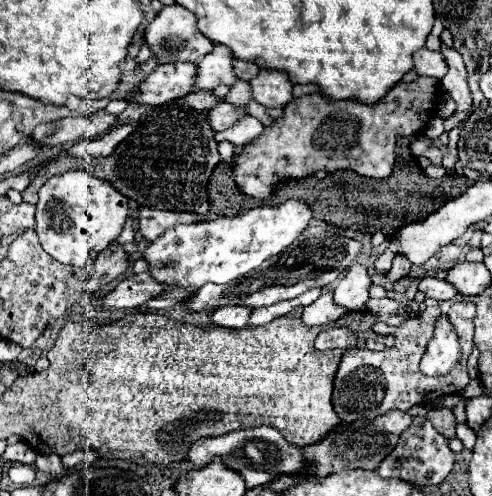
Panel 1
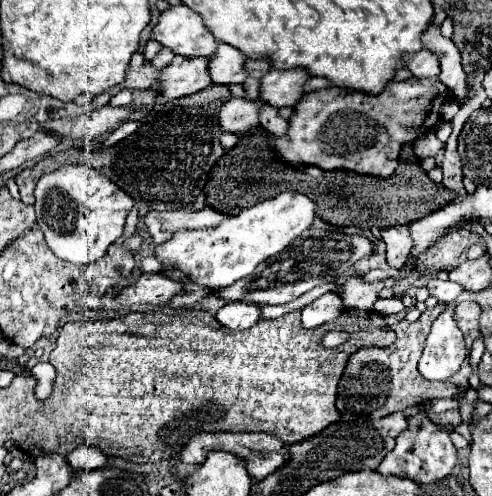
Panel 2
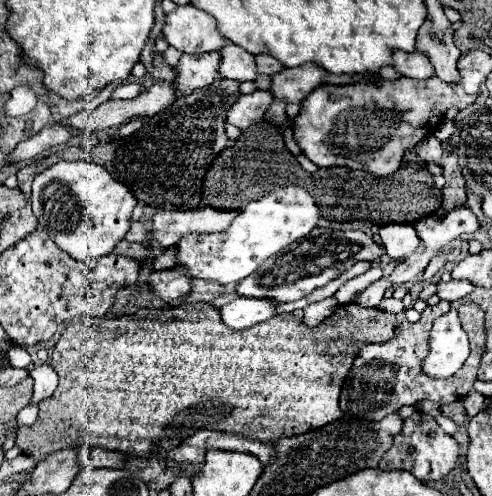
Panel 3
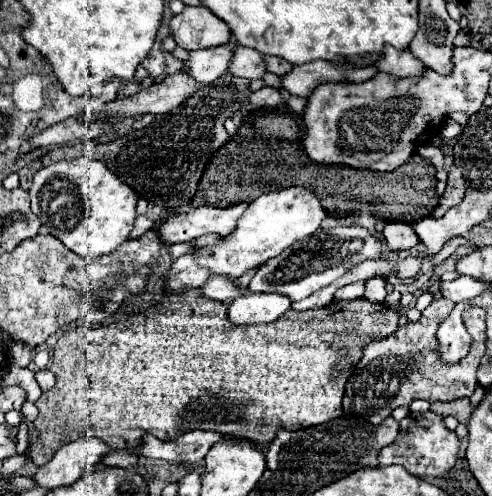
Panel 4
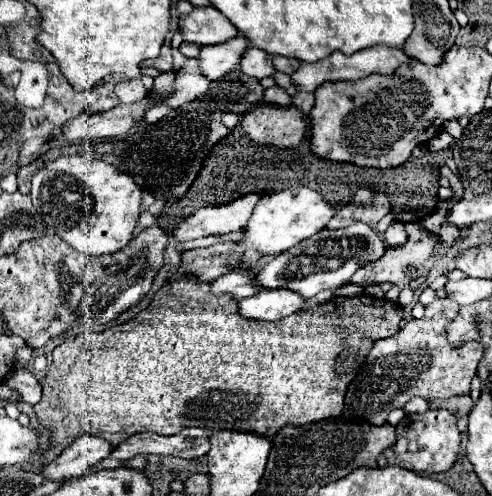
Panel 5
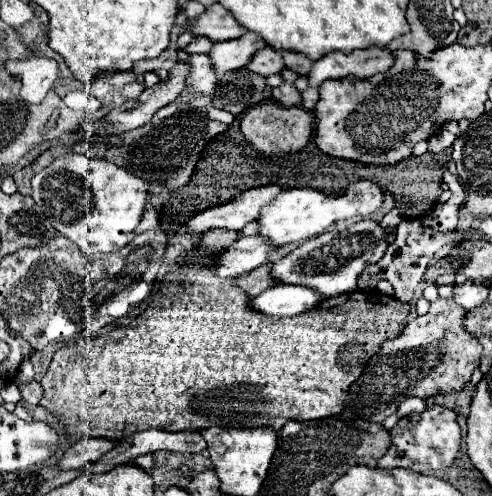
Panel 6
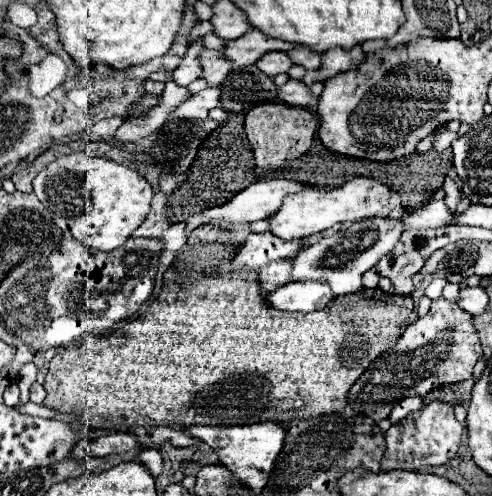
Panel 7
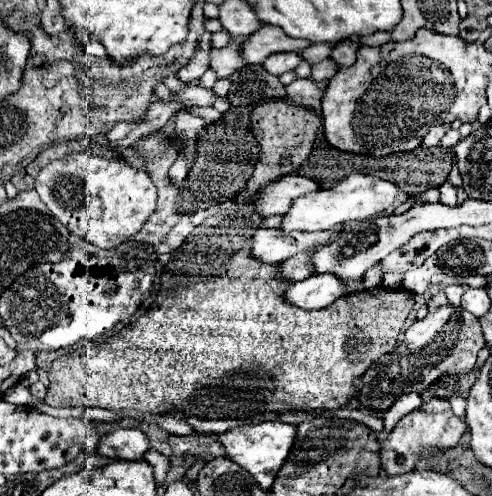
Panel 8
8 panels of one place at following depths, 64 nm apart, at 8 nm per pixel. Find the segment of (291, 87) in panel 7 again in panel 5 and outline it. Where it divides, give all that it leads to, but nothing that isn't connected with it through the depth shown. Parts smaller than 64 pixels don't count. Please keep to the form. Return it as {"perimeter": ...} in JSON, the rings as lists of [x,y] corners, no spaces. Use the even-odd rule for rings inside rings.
{"perimeter":[[[272,86],[272,88],[266,88],[266,90],[264,90],[262,102],[266,102],[266,104],[276,104],[276,106],[290,106],[290,96],[288,96],[282,88]]]}

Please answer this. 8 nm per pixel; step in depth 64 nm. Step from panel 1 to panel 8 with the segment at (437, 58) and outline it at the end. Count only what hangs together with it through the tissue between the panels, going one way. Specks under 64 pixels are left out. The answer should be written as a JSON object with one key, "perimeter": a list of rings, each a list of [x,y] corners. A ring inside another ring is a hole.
{"perimeter":[[[340,42],[334,46],[330,52],[330,60],[342,68],[342,66],[352,66],[356,62],[356,50],[360,48],[358,42]]]}

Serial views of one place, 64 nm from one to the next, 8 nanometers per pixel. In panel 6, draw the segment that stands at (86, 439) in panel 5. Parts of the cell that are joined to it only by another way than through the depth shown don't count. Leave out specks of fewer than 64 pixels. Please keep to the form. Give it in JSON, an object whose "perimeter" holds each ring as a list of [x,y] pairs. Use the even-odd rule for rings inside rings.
{"perimeter":[[[82,438],[74,442],[56,462],[60,470],[80,470],[92,462],[96,462],[100,456],[110,452],[116,446],[116,442],[106,438]]]}

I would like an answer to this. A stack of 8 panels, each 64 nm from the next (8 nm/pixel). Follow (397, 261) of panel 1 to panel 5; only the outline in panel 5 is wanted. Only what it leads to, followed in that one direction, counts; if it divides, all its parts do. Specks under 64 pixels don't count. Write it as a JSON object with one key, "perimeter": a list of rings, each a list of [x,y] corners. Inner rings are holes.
{"perimeter":[[[394,222],[394,224],[386,230],[384,240],[386,240],[386,244],[388,244],[388,246],[398,246],[398,244],[404,244],[404,242],[408,240],[408,234],[406,234],[406,230],[404,230],[402,222]]]}

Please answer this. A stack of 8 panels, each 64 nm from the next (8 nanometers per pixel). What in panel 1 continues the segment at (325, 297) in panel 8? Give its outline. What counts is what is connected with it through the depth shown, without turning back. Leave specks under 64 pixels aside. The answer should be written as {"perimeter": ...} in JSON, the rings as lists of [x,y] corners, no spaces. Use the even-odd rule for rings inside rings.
{"perimeter":[[[228,306],[218,308],[210,314],[210,324],[218,328],[244,328],[250,318],[250,308],[244,306]]]}

